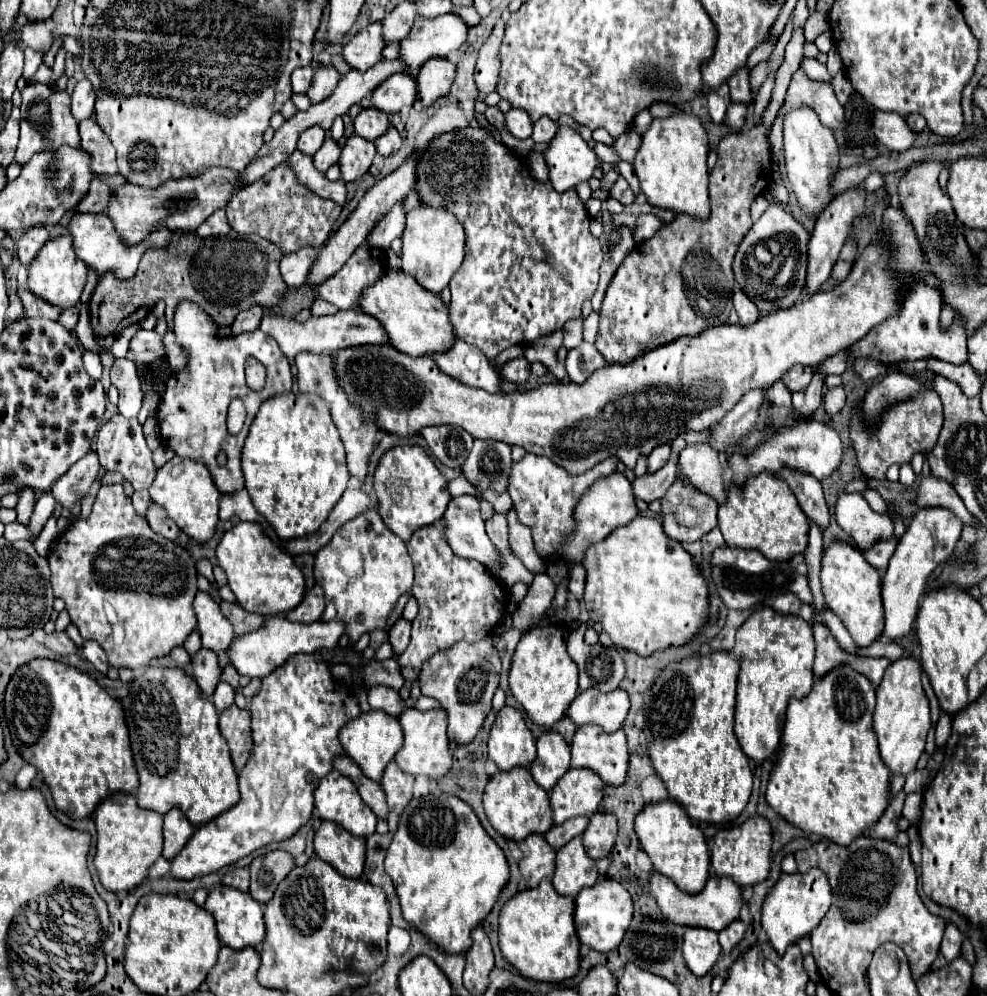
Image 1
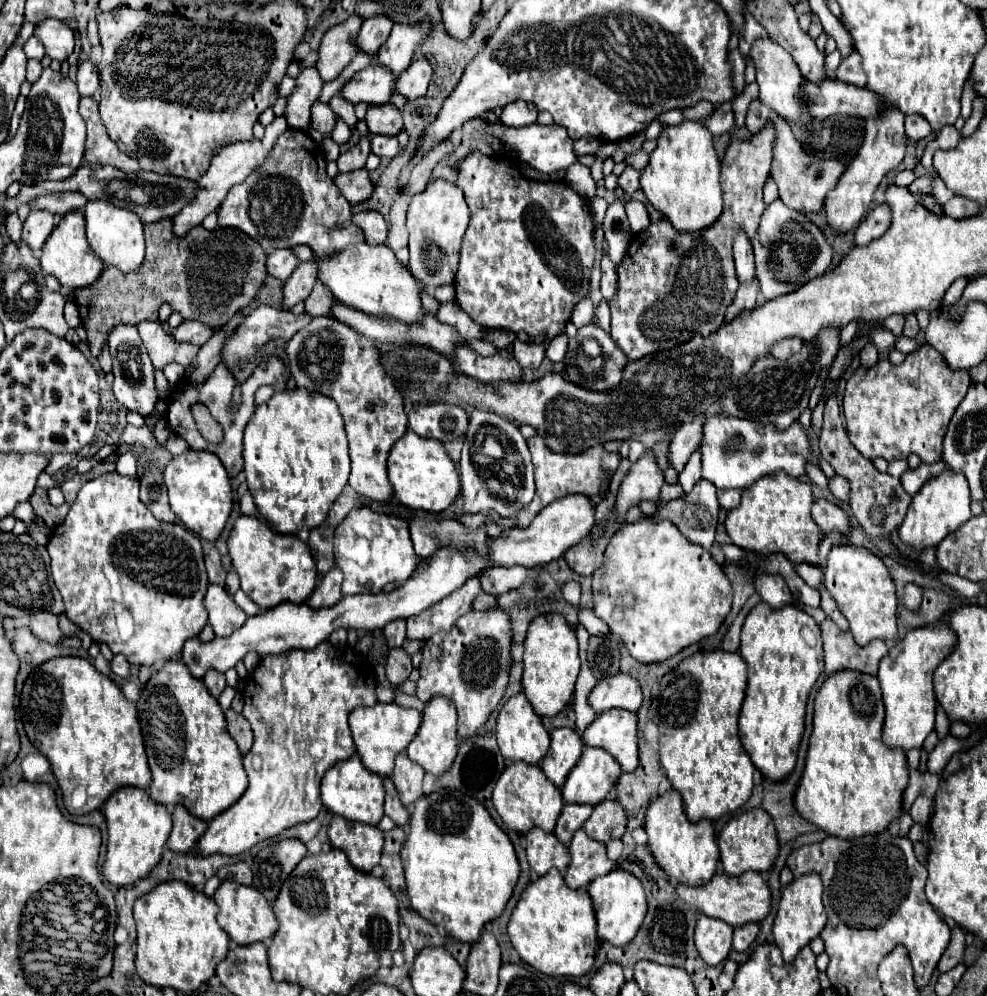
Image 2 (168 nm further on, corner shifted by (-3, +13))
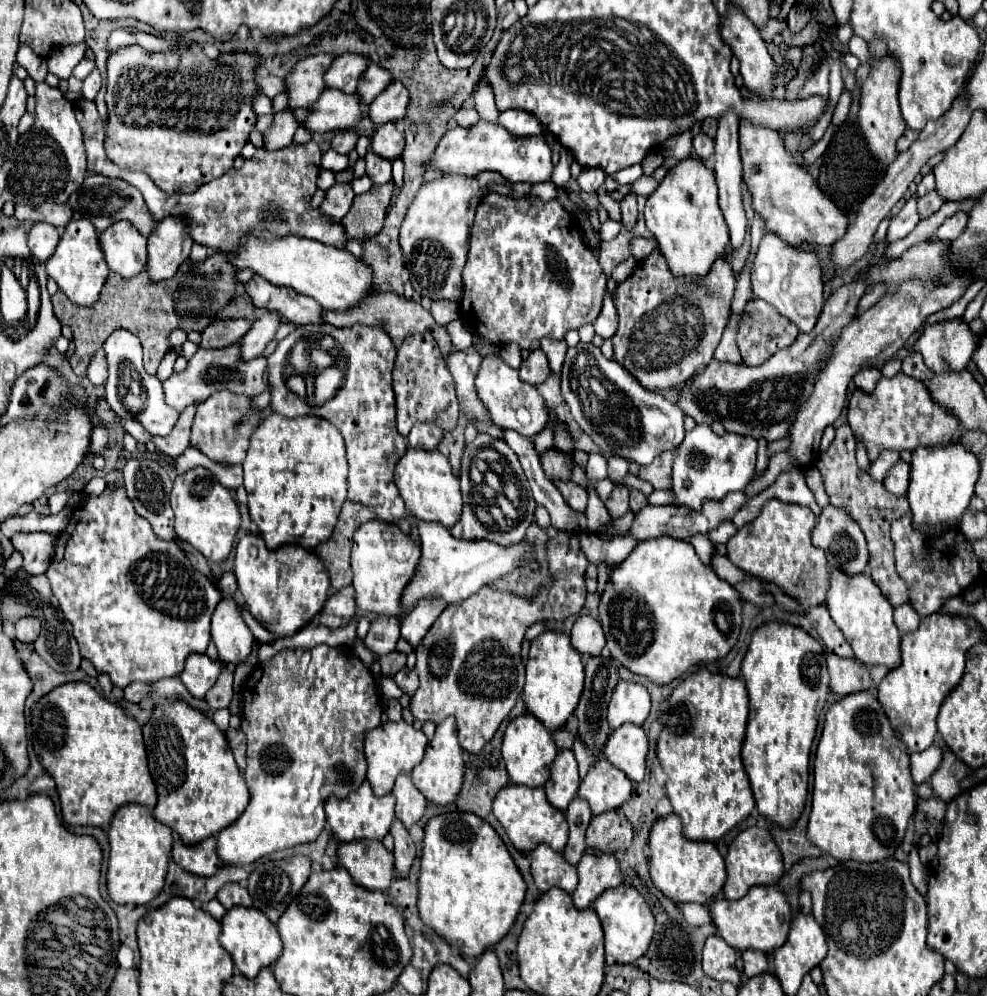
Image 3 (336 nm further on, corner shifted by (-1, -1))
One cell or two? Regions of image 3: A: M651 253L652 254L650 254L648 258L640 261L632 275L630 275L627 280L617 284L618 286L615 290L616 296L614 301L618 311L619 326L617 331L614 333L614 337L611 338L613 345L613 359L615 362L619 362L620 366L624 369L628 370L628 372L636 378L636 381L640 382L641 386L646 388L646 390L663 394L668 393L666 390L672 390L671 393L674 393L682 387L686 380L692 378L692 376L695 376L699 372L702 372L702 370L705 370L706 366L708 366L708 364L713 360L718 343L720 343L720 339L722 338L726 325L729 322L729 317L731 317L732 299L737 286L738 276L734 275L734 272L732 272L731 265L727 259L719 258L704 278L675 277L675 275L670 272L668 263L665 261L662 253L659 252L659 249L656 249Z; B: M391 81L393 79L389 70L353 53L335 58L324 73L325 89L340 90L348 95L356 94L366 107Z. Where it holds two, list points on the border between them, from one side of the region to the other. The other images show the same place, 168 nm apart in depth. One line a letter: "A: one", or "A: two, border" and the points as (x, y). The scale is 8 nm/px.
A: one
B: two, border (370, 64), (359, 76), (355, 93)

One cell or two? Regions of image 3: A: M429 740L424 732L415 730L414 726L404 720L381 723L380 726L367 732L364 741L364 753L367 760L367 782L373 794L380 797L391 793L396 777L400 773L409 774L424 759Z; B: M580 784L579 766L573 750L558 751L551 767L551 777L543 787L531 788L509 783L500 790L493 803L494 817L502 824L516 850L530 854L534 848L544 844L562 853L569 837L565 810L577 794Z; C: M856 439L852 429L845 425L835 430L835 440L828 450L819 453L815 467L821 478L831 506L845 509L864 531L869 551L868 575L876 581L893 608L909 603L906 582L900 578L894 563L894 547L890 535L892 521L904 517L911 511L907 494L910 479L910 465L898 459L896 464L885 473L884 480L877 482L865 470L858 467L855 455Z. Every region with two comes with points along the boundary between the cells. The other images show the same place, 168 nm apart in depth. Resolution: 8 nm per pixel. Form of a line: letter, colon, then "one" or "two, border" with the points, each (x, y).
A: one
B: two, border (543, 787), (547, 800), (554, 807), (564, 812)
C: two, border (882, 483), (889, 492), (897, 496), (905, 495)

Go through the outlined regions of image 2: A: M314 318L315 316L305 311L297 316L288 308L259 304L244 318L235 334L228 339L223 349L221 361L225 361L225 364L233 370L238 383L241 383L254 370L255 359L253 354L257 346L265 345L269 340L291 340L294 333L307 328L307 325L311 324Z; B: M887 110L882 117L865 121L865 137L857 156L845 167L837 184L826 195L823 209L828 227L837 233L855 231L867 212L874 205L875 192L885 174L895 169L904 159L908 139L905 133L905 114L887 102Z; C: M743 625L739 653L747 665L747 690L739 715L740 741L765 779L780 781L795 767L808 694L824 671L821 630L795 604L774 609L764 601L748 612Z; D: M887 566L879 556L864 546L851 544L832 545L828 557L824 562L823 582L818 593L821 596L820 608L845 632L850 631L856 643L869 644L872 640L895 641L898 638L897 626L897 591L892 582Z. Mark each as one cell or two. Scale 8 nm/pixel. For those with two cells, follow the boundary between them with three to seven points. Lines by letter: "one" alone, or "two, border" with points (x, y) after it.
A: one
B: one
C: one
D: two, border (823, 582), (839, 611), (848, 622), (849, 630)

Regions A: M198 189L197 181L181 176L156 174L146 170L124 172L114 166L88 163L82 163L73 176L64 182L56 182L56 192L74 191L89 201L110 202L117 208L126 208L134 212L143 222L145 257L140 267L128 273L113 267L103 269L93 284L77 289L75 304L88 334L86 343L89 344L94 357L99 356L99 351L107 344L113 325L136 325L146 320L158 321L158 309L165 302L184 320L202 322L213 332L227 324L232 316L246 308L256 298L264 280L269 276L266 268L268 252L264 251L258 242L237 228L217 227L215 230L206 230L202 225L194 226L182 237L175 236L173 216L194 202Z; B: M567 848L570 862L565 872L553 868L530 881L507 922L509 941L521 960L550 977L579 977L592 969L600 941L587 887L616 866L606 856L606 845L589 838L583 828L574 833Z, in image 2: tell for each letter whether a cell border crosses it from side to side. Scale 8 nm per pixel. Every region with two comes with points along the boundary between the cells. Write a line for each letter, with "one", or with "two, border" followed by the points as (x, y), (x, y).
A: two, border (172, 218), (166, 217), (143, 225)
B: two, border (563, 873), (563, 881), (568, 886), (586, 889)

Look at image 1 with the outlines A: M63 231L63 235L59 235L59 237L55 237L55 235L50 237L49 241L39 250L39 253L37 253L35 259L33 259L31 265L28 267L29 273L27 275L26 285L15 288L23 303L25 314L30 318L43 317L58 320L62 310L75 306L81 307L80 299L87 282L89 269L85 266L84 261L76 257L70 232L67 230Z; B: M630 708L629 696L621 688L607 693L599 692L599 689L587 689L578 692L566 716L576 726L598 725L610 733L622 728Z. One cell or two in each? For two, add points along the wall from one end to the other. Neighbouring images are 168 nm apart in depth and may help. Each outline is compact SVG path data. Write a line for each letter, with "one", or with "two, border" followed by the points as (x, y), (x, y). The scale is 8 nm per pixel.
A: two, border (25, 285), (38, 296), (62, 309)
B: one

